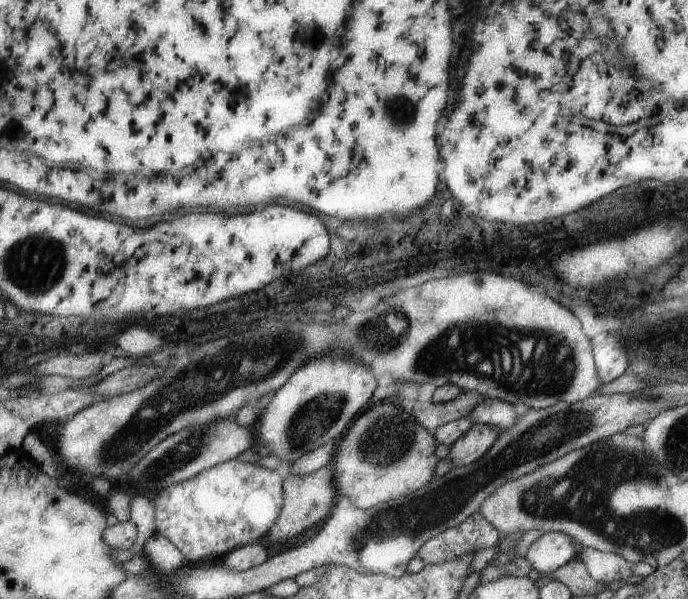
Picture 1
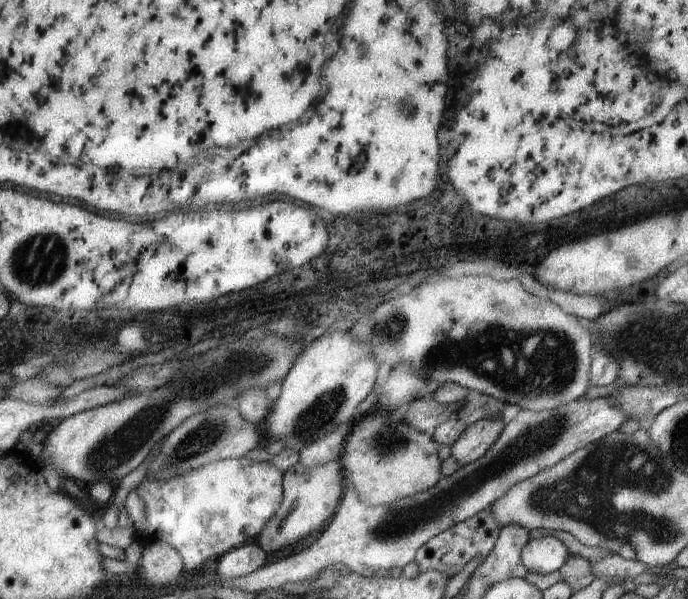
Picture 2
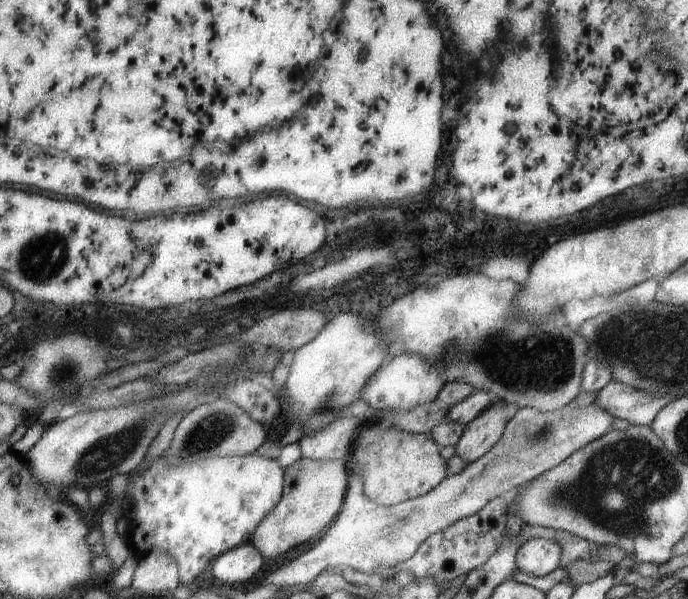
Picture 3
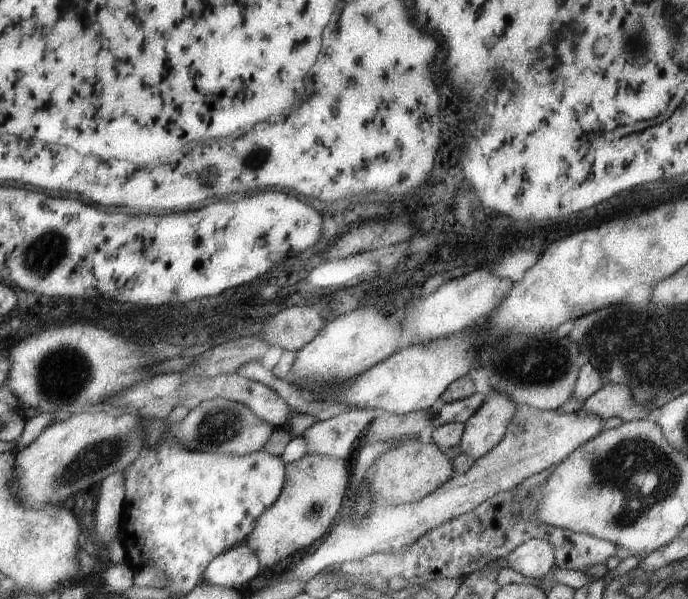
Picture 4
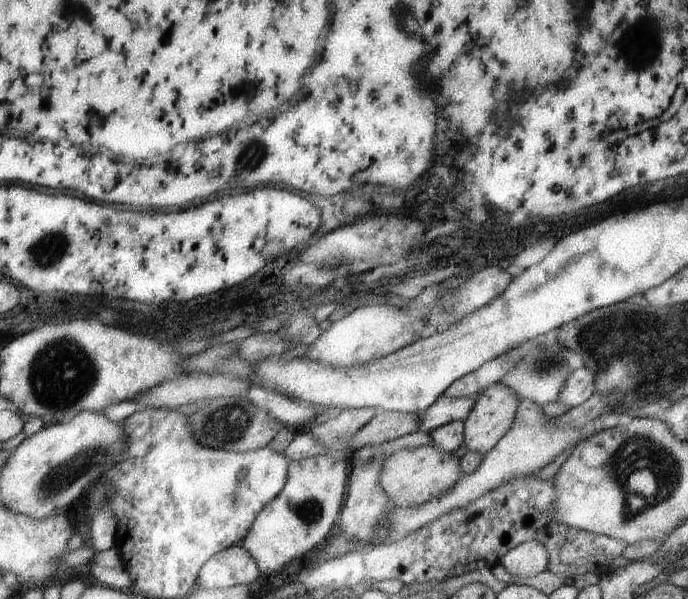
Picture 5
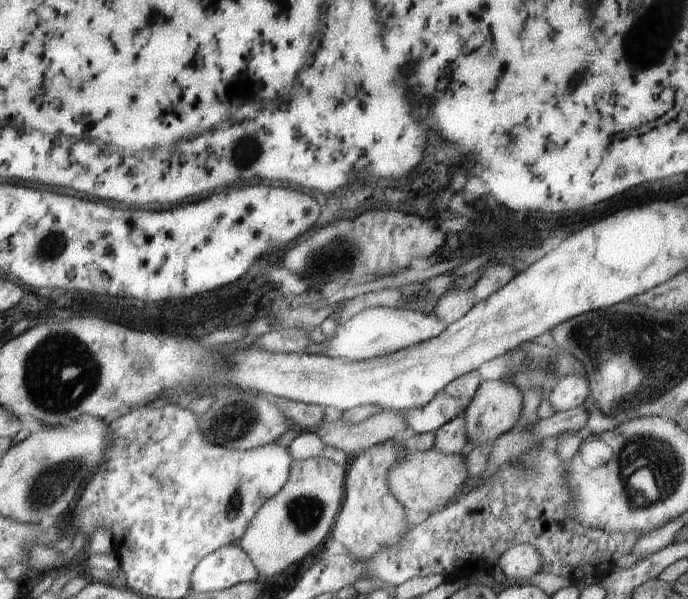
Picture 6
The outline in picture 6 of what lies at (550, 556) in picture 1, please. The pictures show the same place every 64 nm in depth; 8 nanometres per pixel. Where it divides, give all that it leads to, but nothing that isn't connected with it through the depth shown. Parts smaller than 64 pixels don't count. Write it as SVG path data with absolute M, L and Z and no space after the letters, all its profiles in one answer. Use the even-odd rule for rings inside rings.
M521 543L502 552L496 565L505 577L526 579L539 571L540 556L533 545Z

